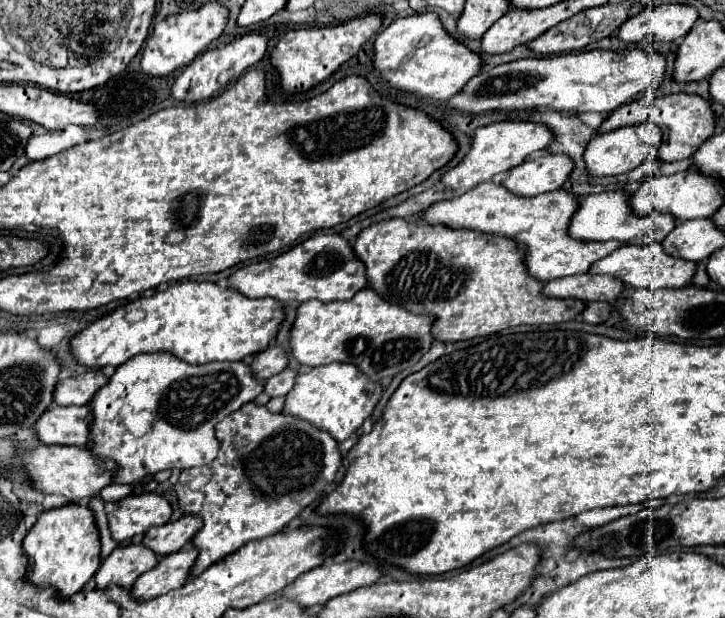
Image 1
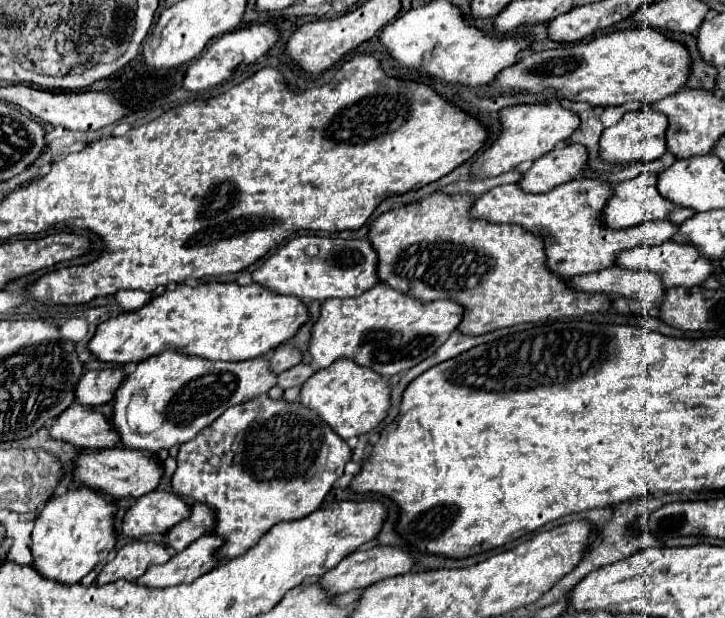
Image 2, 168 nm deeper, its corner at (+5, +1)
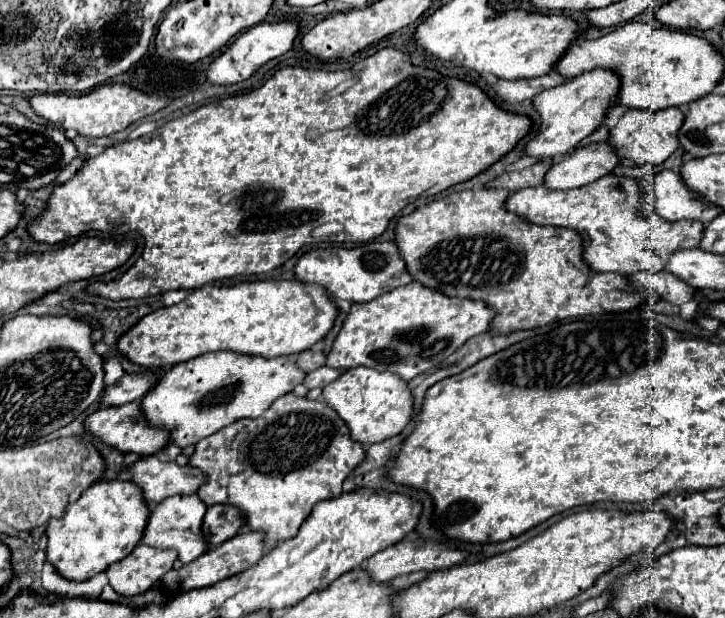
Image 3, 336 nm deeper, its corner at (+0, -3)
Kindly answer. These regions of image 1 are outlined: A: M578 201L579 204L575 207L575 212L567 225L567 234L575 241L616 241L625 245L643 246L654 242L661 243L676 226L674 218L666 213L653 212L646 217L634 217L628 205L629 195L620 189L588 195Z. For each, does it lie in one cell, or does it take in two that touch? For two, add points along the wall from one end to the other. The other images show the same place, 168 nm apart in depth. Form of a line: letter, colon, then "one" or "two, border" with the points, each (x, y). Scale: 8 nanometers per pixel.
A: one

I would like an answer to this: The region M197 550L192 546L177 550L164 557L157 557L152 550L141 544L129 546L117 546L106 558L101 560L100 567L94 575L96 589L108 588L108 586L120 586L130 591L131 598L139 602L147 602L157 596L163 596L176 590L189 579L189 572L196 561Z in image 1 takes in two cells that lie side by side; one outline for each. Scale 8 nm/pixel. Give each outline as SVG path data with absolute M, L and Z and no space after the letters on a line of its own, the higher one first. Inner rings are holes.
M142 543L119 545L101 560L100 567L94 575L96 589L113 585L129 590L140 575L157 564L158 559L159 557Z
M187 546L185 549L159 557L157 564L140 575L132 584L129 589L131 598L139 602L147 602L157 596L163 596L170 590L182 587L189 579L189 572L197 554L196 548Z

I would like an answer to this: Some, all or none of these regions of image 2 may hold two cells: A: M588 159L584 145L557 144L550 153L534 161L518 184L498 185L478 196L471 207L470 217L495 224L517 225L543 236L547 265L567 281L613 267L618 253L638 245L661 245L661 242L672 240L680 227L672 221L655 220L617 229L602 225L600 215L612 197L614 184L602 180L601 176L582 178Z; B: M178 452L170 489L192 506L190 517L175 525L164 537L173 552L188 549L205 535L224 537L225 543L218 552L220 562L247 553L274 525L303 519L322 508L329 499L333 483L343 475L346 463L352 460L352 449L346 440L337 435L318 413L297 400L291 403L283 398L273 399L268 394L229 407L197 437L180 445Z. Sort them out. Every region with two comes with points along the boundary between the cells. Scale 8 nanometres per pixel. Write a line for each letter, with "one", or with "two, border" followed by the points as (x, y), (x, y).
A: two, border (580, 177), (563, 182), (547, 192), (541, 193), (525, 191), (517, 184)
B: two, border (192, 503), (194, 501), (204, 502), (214, 510), (214, 533)

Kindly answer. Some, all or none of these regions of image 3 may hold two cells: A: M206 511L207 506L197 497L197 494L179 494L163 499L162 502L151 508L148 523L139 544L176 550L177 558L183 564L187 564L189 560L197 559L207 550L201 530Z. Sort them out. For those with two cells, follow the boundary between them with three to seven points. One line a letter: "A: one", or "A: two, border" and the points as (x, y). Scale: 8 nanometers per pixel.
A: one

